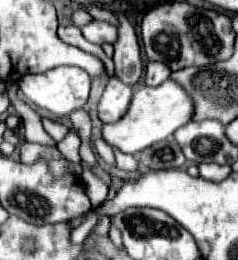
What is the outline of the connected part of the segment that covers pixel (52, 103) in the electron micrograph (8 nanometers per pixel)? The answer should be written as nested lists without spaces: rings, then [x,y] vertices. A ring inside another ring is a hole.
[[[56,67],[48,73],[24,75],[20,79],[20,91],[40,109],[56,117],[68,117],[88,101],[90,83],[90,75],[80,67]]]

